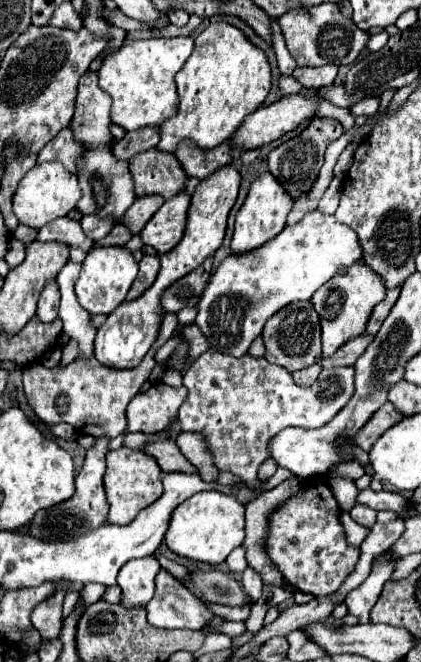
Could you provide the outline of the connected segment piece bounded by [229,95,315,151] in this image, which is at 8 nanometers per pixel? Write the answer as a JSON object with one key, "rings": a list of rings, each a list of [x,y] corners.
{"rings":[[[287,95],[281,97],[281,101],[275,101],[273,105],[261,105],[257,111],[245,115],[241,127],[233,133],[233,139],[229,139],[229,145],[239,151],[251,151],[259,149],[279,137],[283,137],[287,131],[293,131],[301,121],[315,115],[315,101],[313,95]]]}

